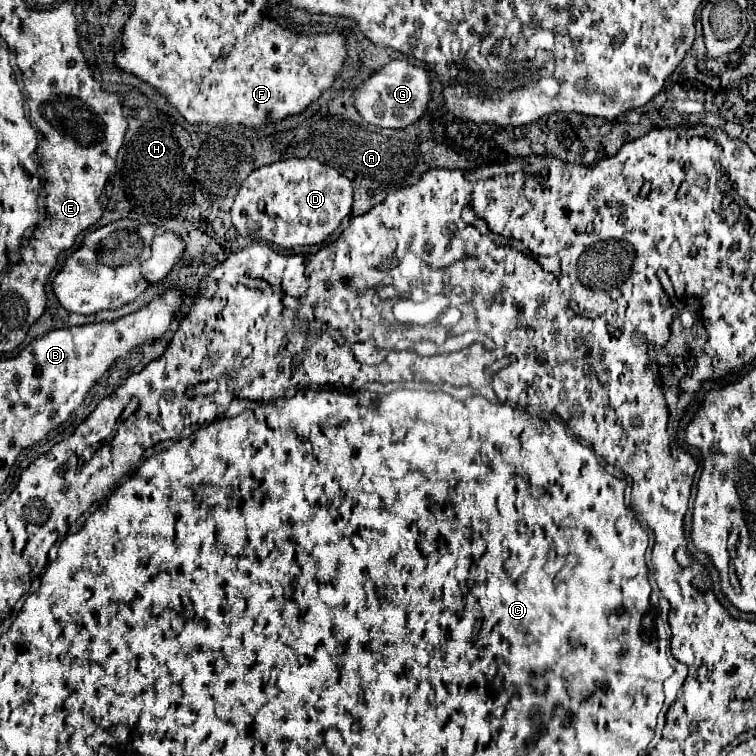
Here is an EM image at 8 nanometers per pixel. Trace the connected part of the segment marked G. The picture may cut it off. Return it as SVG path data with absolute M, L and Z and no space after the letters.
M394 60L386 64L380 72L370 76L356 92L354 104L360 116L380 128L406 128L408 124L422 118L430 104L430 74L422 66L414 66L408 60Z

